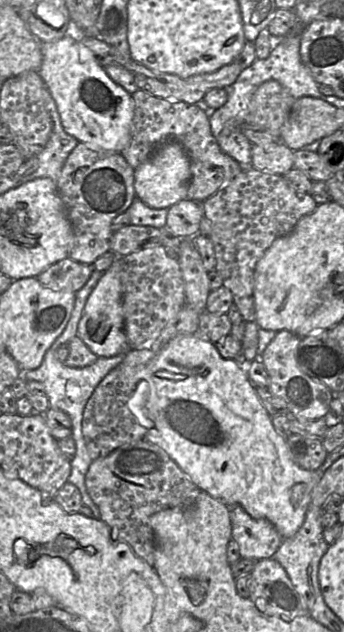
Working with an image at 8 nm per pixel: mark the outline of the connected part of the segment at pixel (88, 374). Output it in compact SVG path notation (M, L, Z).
M93 271L92 275L88 279L87 283L83 286L83 288L81 288L79 291L75 293L75 303L74 303L74 308L72 310L70 319L64 331L53 342L51 347L46 352L41 365L34 370L22 371L22 378L24 380L36 381L43 385L45 393L49 400L49 408L61 410L70 417L72 422L71 437L75 442L76 451L74 456L71 459L71 472L67 481L75 485L79 489L82 500L90 508L89 509L87 506L84 506L82 504L79 511L87 517L91 516L91 511L92 511L96 519L99 518L98 509L94 504L94 502L91 500L85 487L85 475L90 467L92 460L88 454L84 437L82 434L83 411L87 401L91 397L95 388L111 370L113 370L118 364L120 364L123 361L125 354L120 354L120 355L116 355L108 358L98 357L97 360L89 366L82 367L82 368L71 368L58 360L56 356L56 351L60 346L67 345L67 343L72 338L77 336L78 323L82 316L83 309L85 307L87 299L92 293L92 291L94 290L94 288L96 287L103 273L104 272Z

